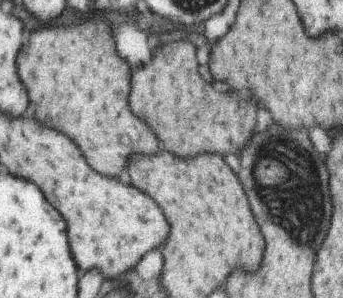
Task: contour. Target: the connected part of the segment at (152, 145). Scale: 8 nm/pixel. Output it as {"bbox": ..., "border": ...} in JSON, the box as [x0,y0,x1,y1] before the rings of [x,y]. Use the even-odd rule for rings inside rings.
{"bbox":[18,17,160,171],"border":[[[90,17],[90,21],[76,27],[78,29],[74,31],[54,27],[34,33],[30,47],[20,51],[18,73],[24,83],[28,83],[30,97],[32,101],[36,99],[38,105],[36,117],[46,127],[58,129],[70,139],[76,139],[94,171],[122,171],[130,155],[154,155],[160,149],[158,139],[144,121],[126,109],[130,69],[116,53],[116,43],[108,23],[100,17]],[[98,143],[104,145],[104,149],[98,149]]]}

